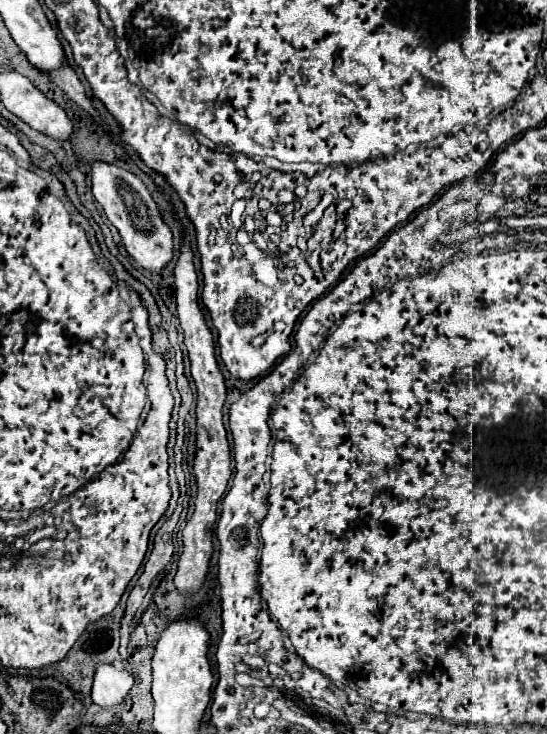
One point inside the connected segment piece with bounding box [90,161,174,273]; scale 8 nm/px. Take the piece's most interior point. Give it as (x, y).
(125, 200)

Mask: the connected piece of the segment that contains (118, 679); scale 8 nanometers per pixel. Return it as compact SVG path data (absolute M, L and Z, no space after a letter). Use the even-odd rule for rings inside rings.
M98 663L92 683L92 701L102 707L120 705L132 685L134 679L126 669L116 669L108 663Z

